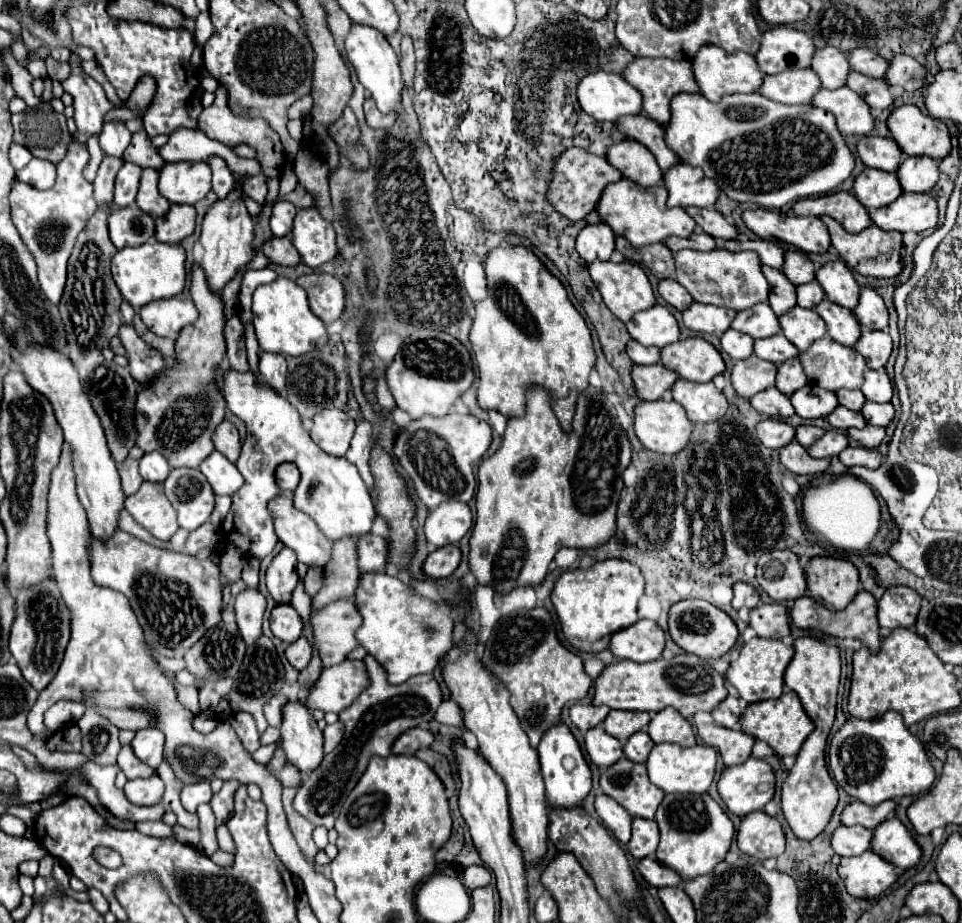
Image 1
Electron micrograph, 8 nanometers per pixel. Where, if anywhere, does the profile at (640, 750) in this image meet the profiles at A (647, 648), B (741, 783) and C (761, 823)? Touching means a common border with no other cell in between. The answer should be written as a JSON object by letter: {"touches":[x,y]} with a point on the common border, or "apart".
{"A":"apart","B":"apart","C":"apart"}

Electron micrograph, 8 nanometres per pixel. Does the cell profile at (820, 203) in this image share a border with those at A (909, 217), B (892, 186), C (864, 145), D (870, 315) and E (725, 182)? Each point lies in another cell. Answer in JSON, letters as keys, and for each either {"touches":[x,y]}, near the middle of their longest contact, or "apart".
{"A":{"touches":[869,218]},"B":{"touches":[859,201]},"C":"apart","D":"apart","E":{"touches":[813,196]}}

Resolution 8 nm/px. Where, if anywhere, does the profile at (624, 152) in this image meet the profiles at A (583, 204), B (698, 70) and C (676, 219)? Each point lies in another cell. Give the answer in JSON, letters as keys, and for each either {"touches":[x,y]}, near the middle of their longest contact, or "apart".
{"A":{"touches":[613,166]},"B":"apart","C":{"touches":[639,184]}}

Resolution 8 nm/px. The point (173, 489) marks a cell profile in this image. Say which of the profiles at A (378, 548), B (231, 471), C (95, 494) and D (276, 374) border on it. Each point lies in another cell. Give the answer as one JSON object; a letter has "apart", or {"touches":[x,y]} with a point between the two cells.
{"A":"apart","B":{"touches":[207,481]},"C":"apart","D":"apart"}

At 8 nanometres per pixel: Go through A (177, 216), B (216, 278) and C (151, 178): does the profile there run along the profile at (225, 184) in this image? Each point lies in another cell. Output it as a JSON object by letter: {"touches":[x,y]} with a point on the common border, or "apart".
{"A":"apart","B":{"touches":[230,193]},"C":"apart"}

